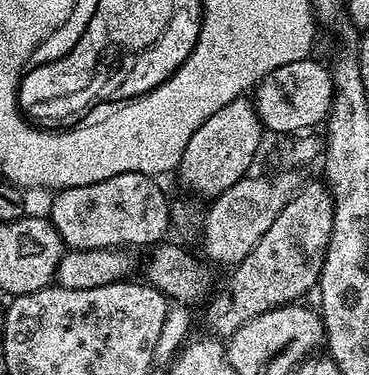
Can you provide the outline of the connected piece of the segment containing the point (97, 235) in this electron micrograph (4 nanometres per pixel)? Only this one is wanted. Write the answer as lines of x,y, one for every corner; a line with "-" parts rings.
142,171
119,173
115,177
107,177
107,181
99,181
91,185
67,187
56,192
53,204
49,207
47,218
59,233
61,242
66,248
74,251
83,249
103,249
104,247
123,247
138,249
137,247
152,248
162,242
167,233
170,234
170,206
171,199
165,196
158,180
152,175
144,175

